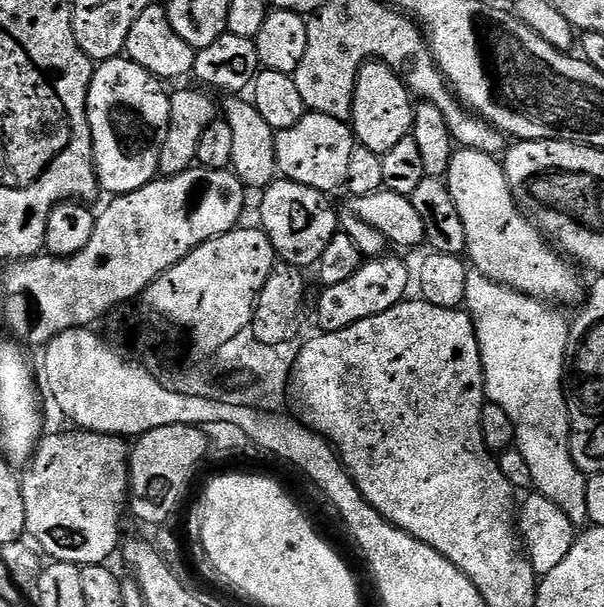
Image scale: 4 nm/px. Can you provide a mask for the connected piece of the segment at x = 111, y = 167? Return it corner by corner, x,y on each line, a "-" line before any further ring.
125,57
117,59
109,59
103,63
97,64
94,68
94,76
90,82
88,89
88,101
86,102
86,112
88,113
88,125
92,129
92,149
94,150
94,168
98,174
98,185
103,192
107,191
107,196
117,197
127,195
136,189
140,189
144,185
148,185
158,175
158,166
160,165
160,157
158,156
158,148
162,146
164,137
168,133
168,113
170,112
170,95
165,91
163,80
157,79
152,73
145,71
140,65
136,65
132,60

